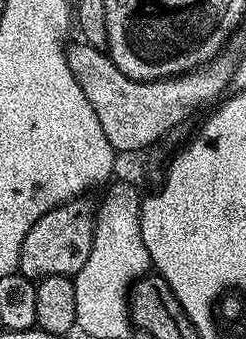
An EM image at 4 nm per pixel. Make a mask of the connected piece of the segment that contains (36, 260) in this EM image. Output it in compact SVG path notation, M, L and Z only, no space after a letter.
M82 196L65 202L62 206L51 208L51 212L39 216L39 220L31 224L31 232L27 232L27 240L23 240L17 265L23 277L40 280L47 276L72 276L83 268L83 264L87 264L95 232L95 206L89 200Z

